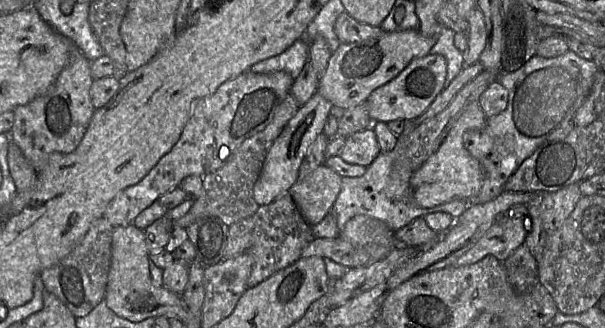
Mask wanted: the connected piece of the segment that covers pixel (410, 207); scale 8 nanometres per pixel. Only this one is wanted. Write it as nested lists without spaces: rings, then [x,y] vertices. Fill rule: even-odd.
[[[402,133],[391,152],[380,153],[361,177],[342,177],[340,193],[329,213],[316,225],[318,226],[330,214],[334,214],[340,231],[345,223],[356,215],[367,215],[384,222],[393,232],[409,224],[416,218],[425,217],[432,211],[411,201],[410,177],[412,165],[404,152],[405,133]]]

